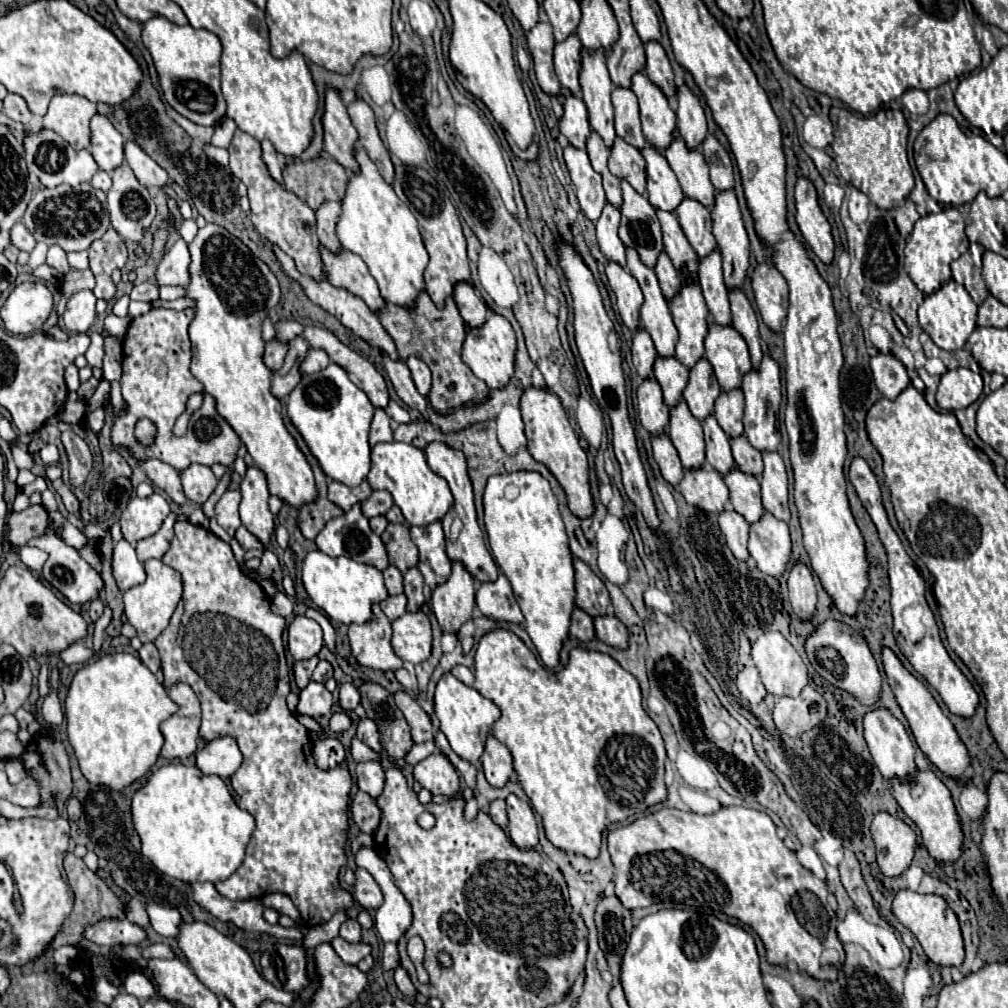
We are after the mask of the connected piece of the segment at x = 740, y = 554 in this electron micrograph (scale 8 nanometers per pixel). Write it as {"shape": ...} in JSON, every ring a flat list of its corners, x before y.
{"shape":[[726,509,722,515,718,515,720,529,726,537,726,543,732,551,732,555,740,561,748,561,748,529,750,525,742,515,738,515,734,509]]}

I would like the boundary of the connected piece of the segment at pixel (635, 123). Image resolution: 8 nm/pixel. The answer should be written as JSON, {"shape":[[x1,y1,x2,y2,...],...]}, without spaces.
{"shape":[[616,87,614,93,612,93,612,103,614,103,614,117,616,117,618,137,642,151,648,143,646,143,646,139,642,135,640,109,638,109,636,95,630,89]]}

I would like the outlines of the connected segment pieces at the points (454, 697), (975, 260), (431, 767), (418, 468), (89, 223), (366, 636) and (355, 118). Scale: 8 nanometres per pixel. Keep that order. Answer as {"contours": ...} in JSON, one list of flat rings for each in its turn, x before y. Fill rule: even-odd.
{"contours":[[[444,673,440,677,440,681,436,683,434,711,436,711,436,719,440,723,438,727,446,735,446,739,450,741,452,749,462,759,466,759,474,765,480,765,480,755,484,751,490,727,500,717,500,709,496,707,496,703,482,697,474,687,468,687,462,681,458,681,452,673]],[[971,243,968,250,951,263,952,278,966,287,974,303,982,303,988,297,988,289,982,279,982,255,984,248]],[[442,753,430,755,414,767,414,779,432,795,454,797,460,791,460,779,454,765]],[[376,443,372,447,372,469,368,473,368,483,372,489,390,491,394,503,402,509,410,525,424,527,436,519,442,519,446,511,452,507,452,493,448,491,446,479,436,475,436,471,428,467,422,449,412,447,408,443]],[[58,185,54,189,40,189,26,213,24,225,34,235,36,241,44,241,46,245,60,245,66,253,84,251,92,245,92,241,100,239,110,227,106,195,92,185,80,185,78,189,70,185]],[[376,603,372,605,372,611,374,611,374,619,362,625,352,623,348,629,352,655,358,659,362,667,396,671,402,667,402,659,394,653,390,645,392,623]],[[356,97,348,105,348,113,350,113,350,119,352,119,354,127,358,129,360,145,364,145,364,149,370,155,370,159,376,163,380,175,384,177,384,181,392,183,392,179,394,179,394,167,392,167,392,161,390,161,390,153,388,153,388,149,384,147,384,143,382,143,382,139,378,135,372,107,364,99]]]}

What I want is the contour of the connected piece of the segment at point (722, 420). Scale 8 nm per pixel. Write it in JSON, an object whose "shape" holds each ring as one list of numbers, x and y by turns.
{"shape":[[734,389,734,391,728,391,728,393,722,391,722,395,716,399,714,417,728,437,744,435,742,415,744,415,744,395,742,395,742,391,740,389]]}

